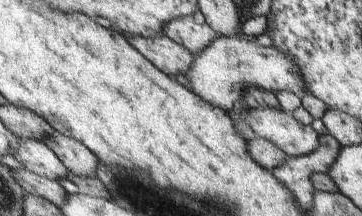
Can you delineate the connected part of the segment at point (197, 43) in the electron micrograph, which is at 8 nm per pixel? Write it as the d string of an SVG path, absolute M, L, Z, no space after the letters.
M188 16L168 22L164 32L169 38L186 46L194 54L204 52L219 38L218 32L209 23L198 24L193 17Z

